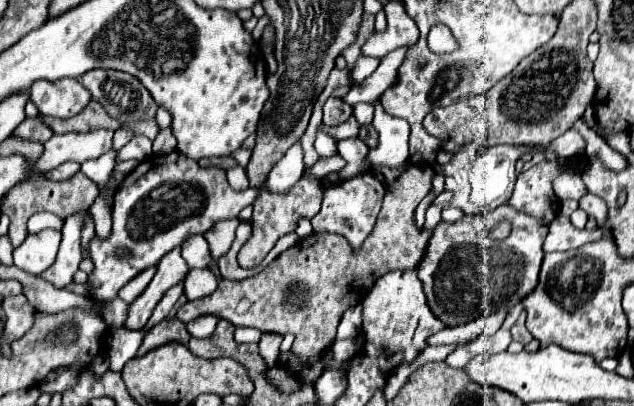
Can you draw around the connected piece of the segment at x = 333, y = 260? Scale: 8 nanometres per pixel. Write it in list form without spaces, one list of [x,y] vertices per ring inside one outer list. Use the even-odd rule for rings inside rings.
[[[412,164],[406,170],[406,174],[402,174],[398,180],[394,180],[388,186],[388,206],[380,208],[372,234],[366,238],[366,242],[358,250],[354,250],[350,242],[340,234],[310,234],[308,238],[298,240],[296,246],[288,248],[278,258],[274,258],[260,274],[246,278],[246,280],[220,280],[216,292],[200,300],[186,302],[184,306],[178,308],[176,318],[188,324],[190,320],[196,320],[198,316],[214,314],[218,318],[232,322],[236,328],[250,326],[250,328],[258,328],[260,332],[274,332],[282,336],[294,334],[291,351],[296,352],[296,358],[302,364],[306,364],[310,358],[318,356],[320,352],[332,346],[336,338],[336,326],[342,314],[348,308],[364,300],[364,294],[370,290],[370,286],[374,286],[376,278],[380,278],[382,274],[390,270],[416,270],[418,268],[418,262],[422,260],[426,252],[432,230],[426,230],[426,228],[418,230],[416,220],[414,220],[414,210],[420,204],[420,200],[430,192],[430,188],[432,188],[432,168],[428,164],[420,164],[420,166]]]

